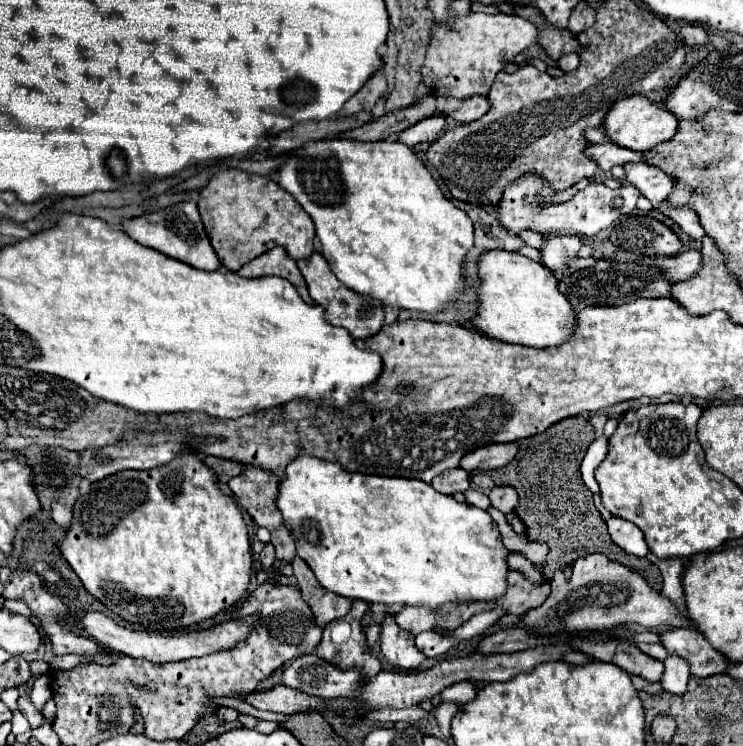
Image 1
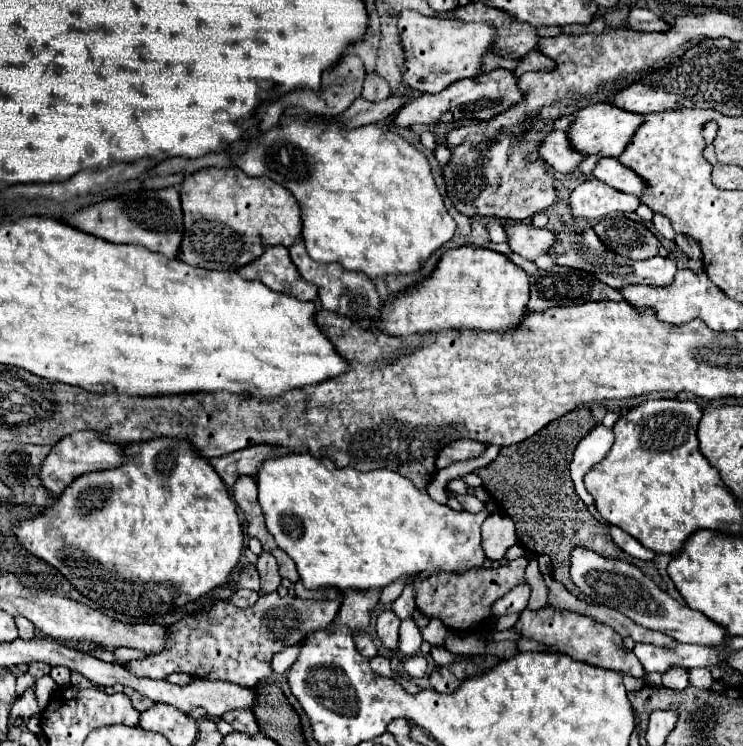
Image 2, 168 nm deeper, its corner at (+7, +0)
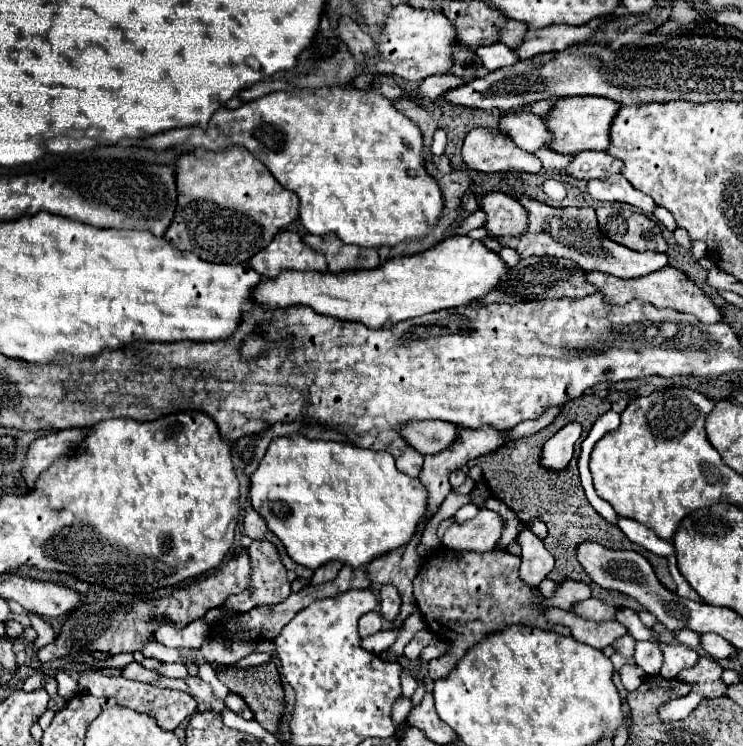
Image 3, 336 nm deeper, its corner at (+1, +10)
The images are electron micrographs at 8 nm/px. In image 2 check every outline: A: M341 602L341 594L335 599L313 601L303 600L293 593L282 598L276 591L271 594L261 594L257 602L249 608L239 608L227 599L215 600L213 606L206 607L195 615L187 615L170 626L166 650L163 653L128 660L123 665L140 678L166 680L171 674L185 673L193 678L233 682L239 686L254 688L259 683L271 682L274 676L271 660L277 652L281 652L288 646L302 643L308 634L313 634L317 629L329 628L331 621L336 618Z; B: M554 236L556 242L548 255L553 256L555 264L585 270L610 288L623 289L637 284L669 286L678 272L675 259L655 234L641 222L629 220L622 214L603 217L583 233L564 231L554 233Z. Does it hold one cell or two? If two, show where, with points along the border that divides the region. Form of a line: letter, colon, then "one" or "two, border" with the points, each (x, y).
A: one
B: two, border (592, 228), (596, 236), (609, 249), (624, 257), (644, 259), (655, 255), (670, 256)

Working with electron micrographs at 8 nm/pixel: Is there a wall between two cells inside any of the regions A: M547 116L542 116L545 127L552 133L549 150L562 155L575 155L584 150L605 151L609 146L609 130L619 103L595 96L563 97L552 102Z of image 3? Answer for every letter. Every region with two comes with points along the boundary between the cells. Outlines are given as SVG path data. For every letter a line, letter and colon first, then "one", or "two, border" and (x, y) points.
A: one

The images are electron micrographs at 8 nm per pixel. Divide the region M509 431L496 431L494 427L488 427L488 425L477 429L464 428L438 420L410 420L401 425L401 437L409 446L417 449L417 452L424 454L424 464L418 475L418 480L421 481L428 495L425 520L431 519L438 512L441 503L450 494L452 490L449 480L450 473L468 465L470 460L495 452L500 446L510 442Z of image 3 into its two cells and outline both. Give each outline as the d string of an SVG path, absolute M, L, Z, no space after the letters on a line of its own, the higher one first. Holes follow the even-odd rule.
M438 420L407 421L401 425L400 435L405 442L424 456L445 451L456 441L458 425Z
M458 427L458 434L456 441L453 441L451 446L445 448L438 454L424 456L424 464L421 472L418 475L418 480L425 487L427 496L427 510L425 520L431 519L441 507L441 503L445 497L450 494L452 487L449 480L450 473L460 470L464 465L468 465L470 460L495 452L500 446L510 442L510 430L496 431L494 427L485 427L472 429Z

